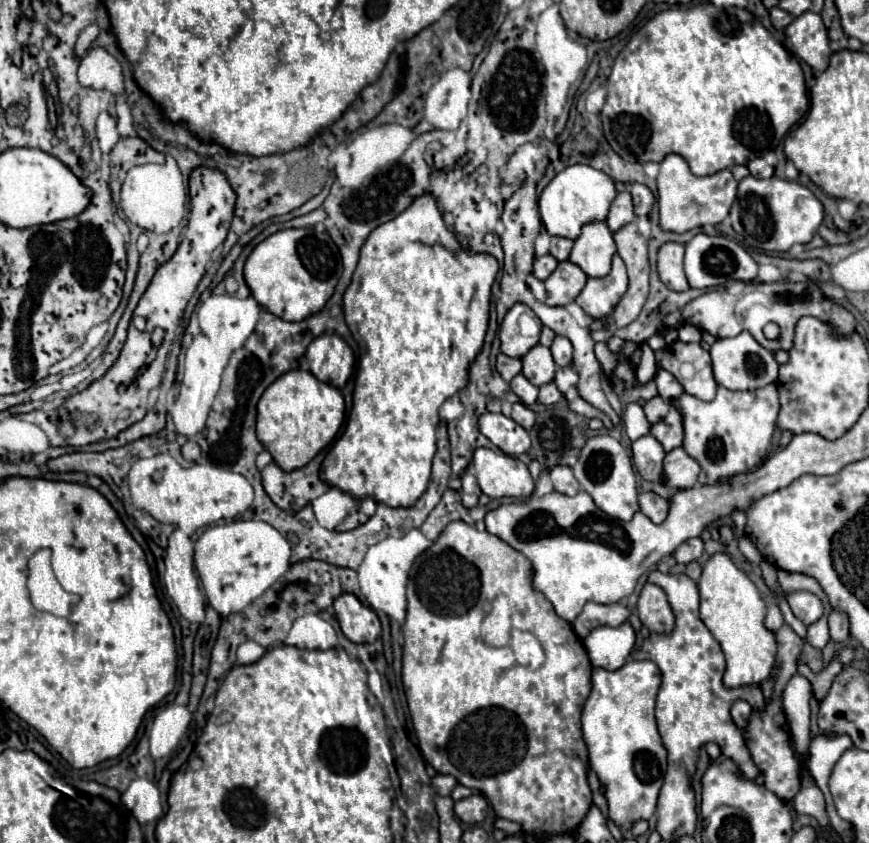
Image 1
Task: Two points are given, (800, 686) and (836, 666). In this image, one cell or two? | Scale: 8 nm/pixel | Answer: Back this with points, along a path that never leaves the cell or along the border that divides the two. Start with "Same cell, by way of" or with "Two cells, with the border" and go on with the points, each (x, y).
Two cells, with the border (798, 674), (803, 675), (804, 677), (806, 677), (806, 679), (810, 680), (810, 683), (813, 685), (814, 695)

